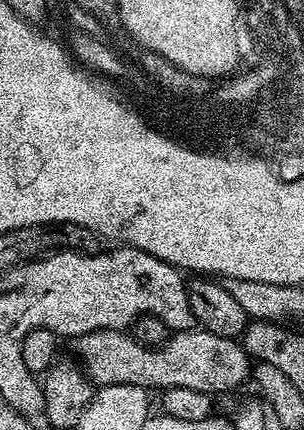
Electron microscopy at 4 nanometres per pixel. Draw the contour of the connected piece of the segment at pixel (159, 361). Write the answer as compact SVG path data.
M203 329L178 331L169 334L167 341L161 347L142 345L130 333L124 331L86 331L75 336L76 355L83 372L97 388L110 385L138 385L145 389L160 387L185 387L198 389L198 393L206 393L219 397L223 391L232 391L250 379L250 360L237 340L218 337L218 333L210 333Z

